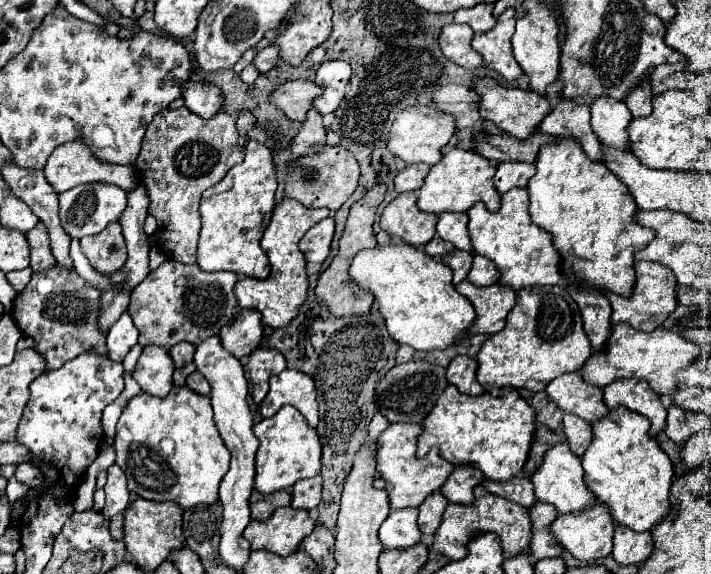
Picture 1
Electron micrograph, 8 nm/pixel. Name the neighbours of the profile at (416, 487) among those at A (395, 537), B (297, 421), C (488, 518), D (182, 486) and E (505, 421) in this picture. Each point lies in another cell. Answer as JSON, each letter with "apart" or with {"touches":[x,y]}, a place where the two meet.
{"A":{"touches":[404,507]},"B":"apart","C":"apart","D":"apart","E":{"touches":[451,470]}}

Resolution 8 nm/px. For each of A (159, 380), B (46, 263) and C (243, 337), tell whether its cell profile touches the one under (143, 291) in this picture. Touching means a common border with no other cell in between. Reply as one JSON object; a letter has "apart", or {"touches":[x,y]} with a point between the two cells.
{"A":{"touches":[156,345]},"B":"apart","C":{"touches":[229,322]}}

